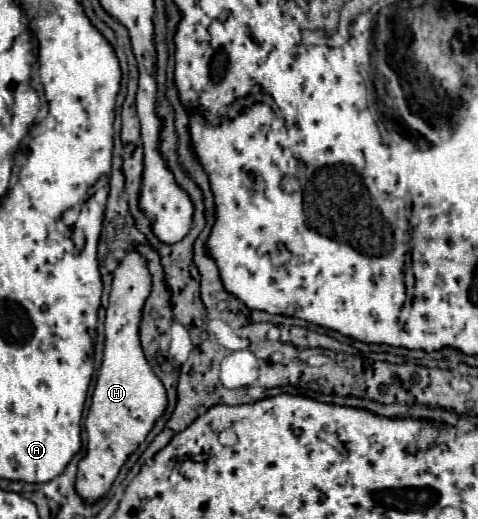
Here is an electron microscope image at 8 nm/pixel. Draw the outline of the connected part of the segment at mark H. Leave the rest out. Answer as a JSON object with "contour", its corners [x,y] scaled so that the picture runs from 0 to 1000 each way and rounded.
{"contour":[[[264,484],[264,495],[251,503],[243,526],[238,526],[238,545],[230,561],[230,588],[222,595],[222,661],[218,661],[218,688],[213,703],[205,715],[192,776],[176,811],[180,834],[184,834],[184,861],[180,877],[163,892],[163,923],[159,923],[159,946],[176,965],[201,965],[209,961],[230,934],[238,931],[251,900],[264,892],[268,877],[285,869],[285,861],[305,846],[314,834],[322,811],[343,796],[347,788],[347,750],[339,734],[318,719],[297,672],[293,672],[293,653],[289,653],[289,630],[293,630],[293,595],[301,592],[301,572],[310,572],[314,541],[310,541],[310,518],[301,518],[301,495],[289,487]]]}

